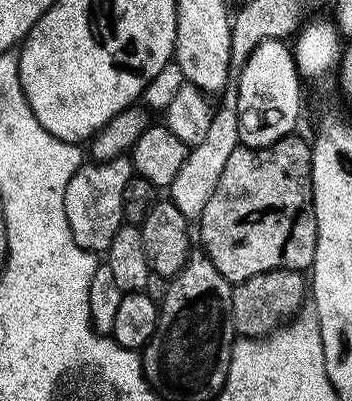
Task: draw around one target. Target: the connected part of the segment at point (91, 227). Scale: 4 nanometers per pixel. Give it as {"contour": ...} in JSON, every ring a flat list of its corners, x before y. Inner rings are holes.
{"contour":[[119,156,103,162,85,162,70,178,66,186,66,218,70,222,70,234,82,250,97,254,107,253,114,234,118,234,120,225,125,223,124,191,128,183,134,180,131,159]]}

